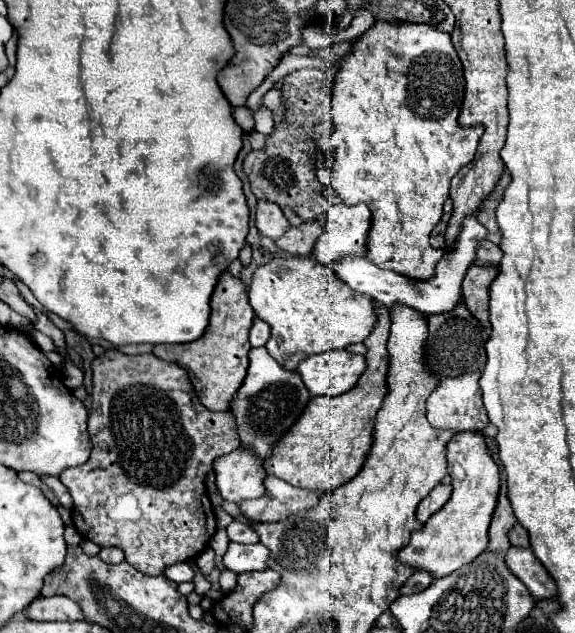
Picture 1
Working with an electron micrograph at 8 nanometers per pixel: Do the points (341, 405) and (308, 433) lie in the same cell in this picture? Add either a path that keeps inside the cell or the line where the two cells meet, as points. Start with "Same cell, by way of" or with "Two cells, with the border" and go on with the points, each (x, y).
Same cell, by way of (332, 420), (310, 423)

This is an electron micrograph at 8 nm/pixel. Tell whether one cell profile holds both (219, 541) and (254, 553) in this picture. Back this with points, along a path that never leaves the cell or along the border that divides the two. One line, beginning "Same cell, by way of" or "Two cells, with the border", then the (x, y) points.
Two cells, with the border (227, 569), (226, 566), (224, 566), (224, 563), (222, 562), (222, 558), (224, 557), (224, 554), (227, 552), (228, 544), (231, 541)

